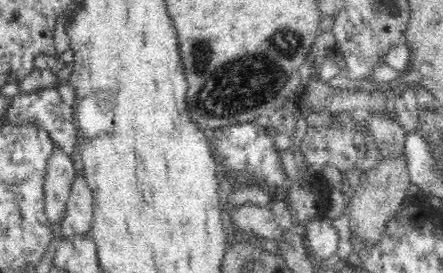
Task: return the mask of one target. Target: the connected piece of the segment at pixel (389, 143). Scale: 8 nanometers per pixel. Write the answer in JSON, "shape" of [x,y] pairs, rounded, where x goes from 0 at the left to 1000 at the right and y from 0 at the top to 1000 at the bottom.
{"shape":[[[862,410],[862,418],[826,421],[822,443],[831,454],[849,516],[851,542],[862,564],[862,582],[898,575],[914,560],[912,505],[921,480],[892,443],[892,429]]]}

